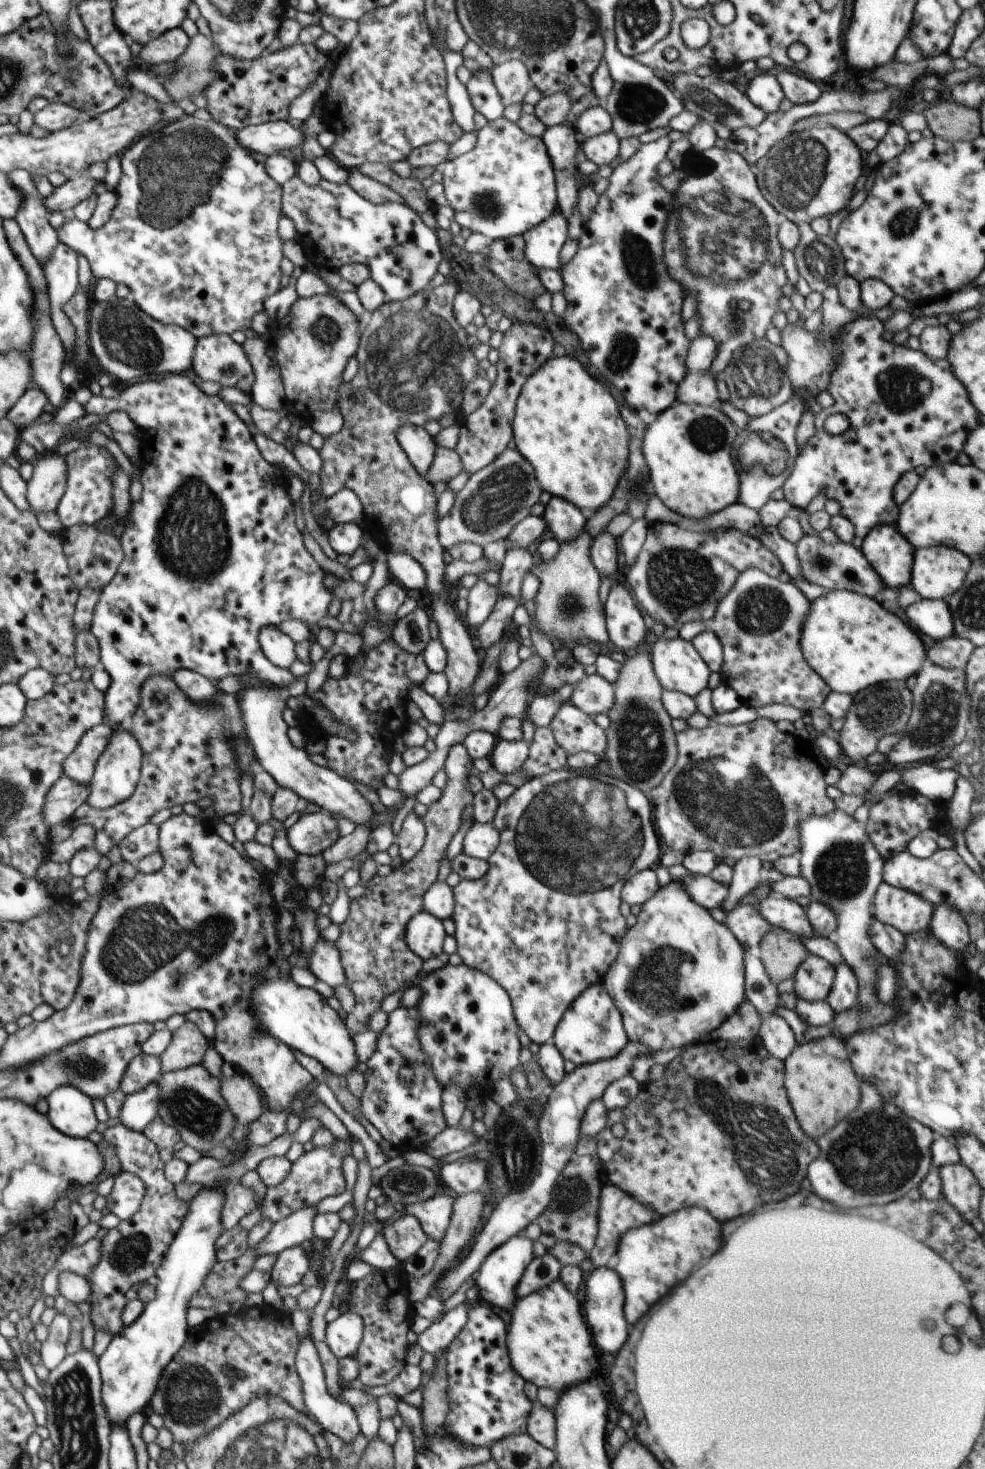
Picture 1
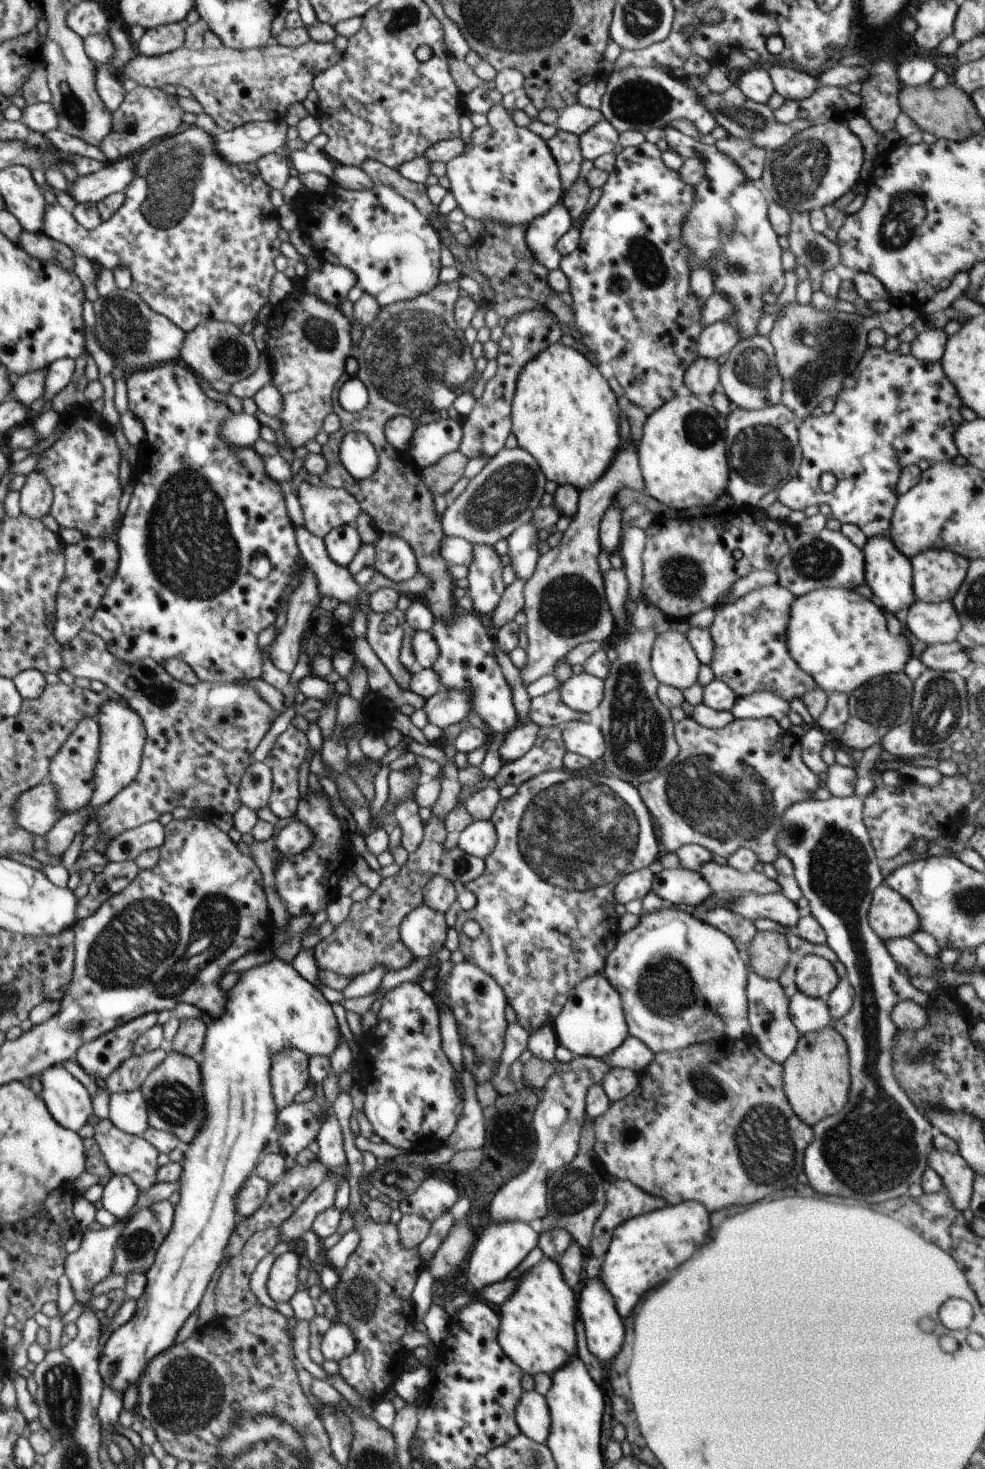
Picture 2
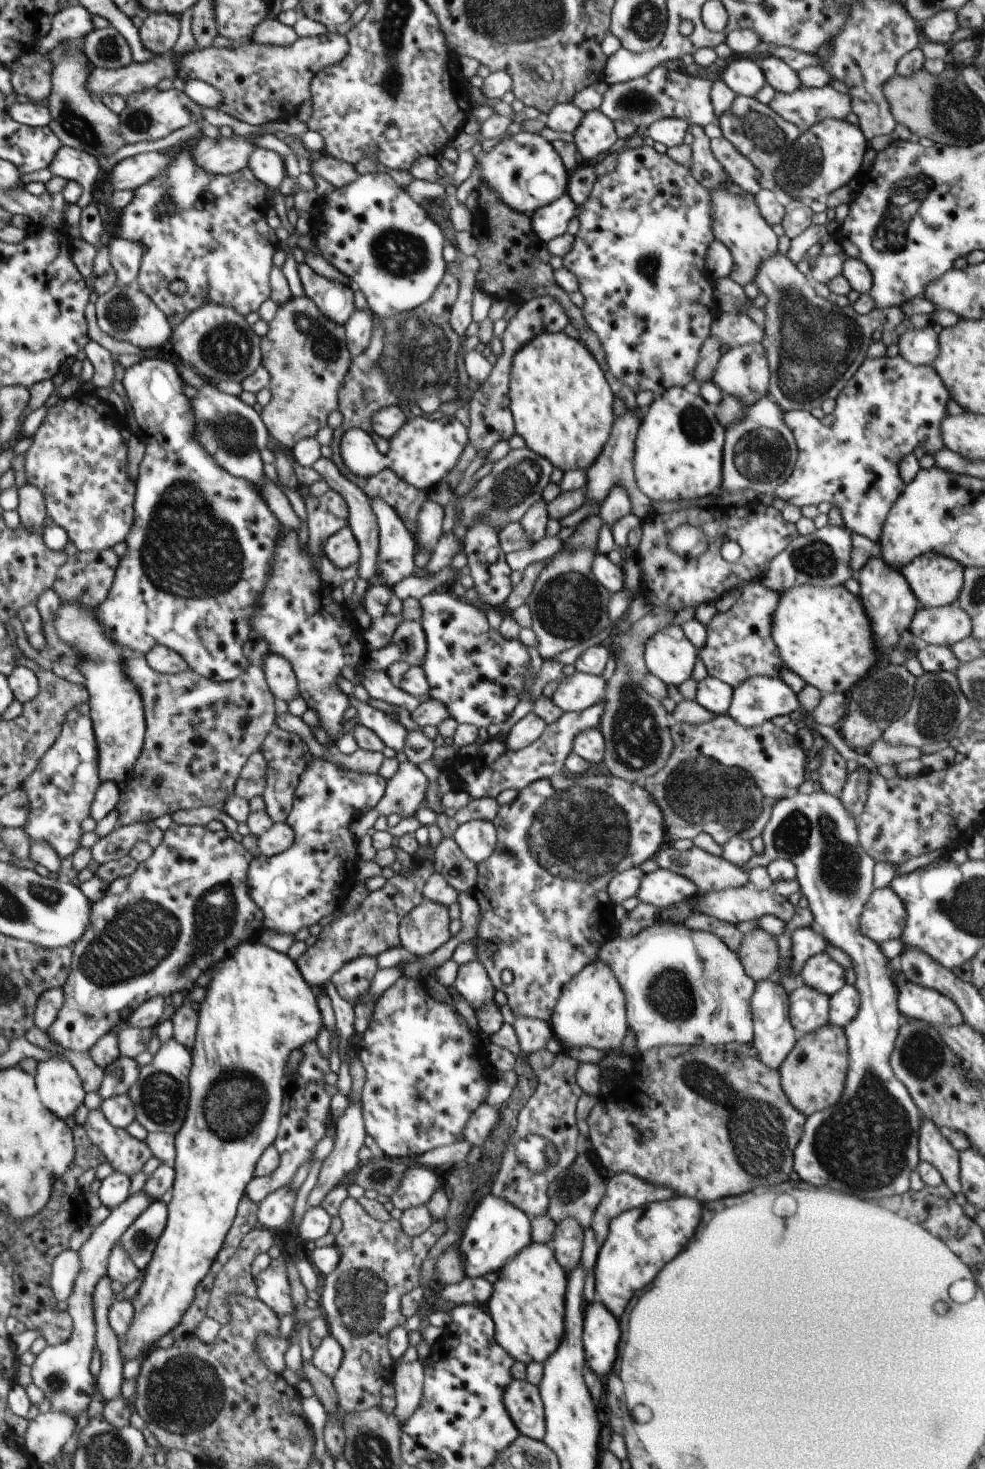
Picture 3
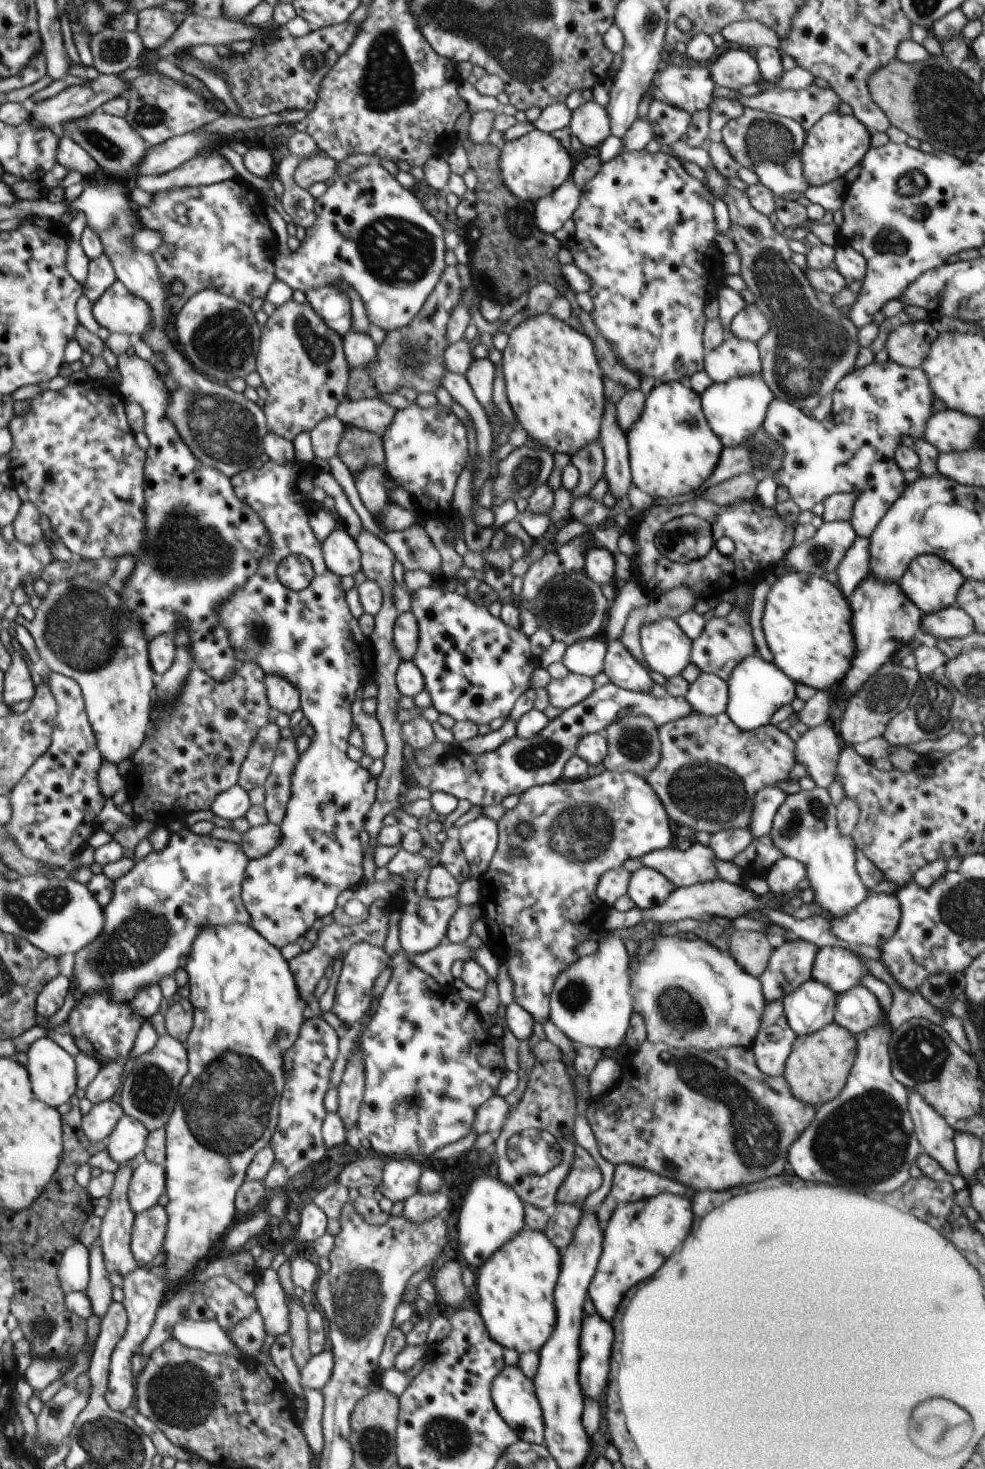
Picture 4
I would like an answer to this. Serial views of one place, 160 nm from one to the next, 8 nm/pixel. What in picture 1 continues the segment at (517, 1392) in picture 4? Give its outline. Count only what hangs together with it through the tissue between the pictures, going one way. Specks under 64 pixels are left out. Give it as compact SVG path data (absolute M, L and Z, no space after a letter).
M538 1401L534 1402L532 1412L527 1420L527 1430L530 1436L542 1446L555 1451L556 1419L555 1414L548 1407L542 1407Z

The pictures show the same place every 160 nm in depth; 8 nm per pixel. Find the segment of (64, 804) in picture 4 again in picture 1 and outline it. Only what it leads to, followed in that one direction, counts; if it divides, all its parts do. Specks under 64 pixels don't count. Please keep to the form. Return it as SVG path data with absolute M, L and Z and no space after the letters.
M102 722L84 733L78 748L64 761L64 775L80 784L90 786L98 757L108 746L113 728L110 723Z

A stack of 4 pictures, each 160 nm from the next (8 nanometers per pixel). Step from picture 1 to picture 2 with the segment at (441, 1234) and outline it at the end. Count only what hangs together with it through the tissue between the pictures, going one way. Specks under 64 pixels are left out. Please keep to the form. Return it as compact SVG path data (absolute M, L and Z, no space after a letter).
M430 1176L410 1196L399 1202L403 1215L420 1215L433 1223L439 1216L450 1212L458 1200L456 1188L444 1179Z

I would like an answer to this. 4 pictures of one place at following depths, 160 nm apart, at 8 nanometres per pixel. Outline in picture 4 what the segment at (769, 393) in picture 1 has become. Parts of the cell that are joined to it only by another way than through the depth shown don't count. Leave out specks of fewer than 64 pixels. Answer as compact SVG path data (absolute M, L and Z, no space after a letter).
M732 337L705 354L704 371L714 383L725 383L730 379L758 376L762 370L761 354L757 343Z

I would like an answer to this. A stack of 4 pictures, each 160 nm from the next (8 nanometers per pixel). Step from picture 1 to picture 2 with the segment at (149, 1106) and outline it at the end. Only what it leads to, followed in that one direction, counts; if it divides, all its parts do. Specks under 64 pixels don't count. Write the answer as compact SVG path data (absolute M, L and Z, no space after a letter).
M142 1091L113 1093L109 1097L109 1119L124 1132L143 1136L149 1127L146 1099Z

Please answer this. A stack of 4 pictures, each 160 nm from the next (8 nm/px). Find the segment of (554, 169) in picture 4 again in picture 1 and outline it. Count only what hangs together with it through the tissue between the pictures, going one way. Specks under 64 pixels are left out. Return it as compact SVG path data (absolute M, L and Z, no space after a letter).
M504 117L488 121L482 129L476 131L476 136L477 141L468 152L439 166L445 197L454 211L454 221L458 222L461 228L483 234L493 242L523 235L557 210L555 170L546 145L540 137L526 134L516 123Z

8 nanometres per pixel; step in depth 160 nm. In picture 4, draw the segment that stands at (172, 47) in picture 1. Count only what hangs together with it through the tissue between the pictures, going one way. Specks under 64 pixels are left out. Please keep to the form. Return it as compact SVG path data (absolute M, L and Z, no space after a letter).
M162 7L141 10L138 14L137 33L140 35L146 50L159 49L176 32L183 23L187 13L173 13Z

